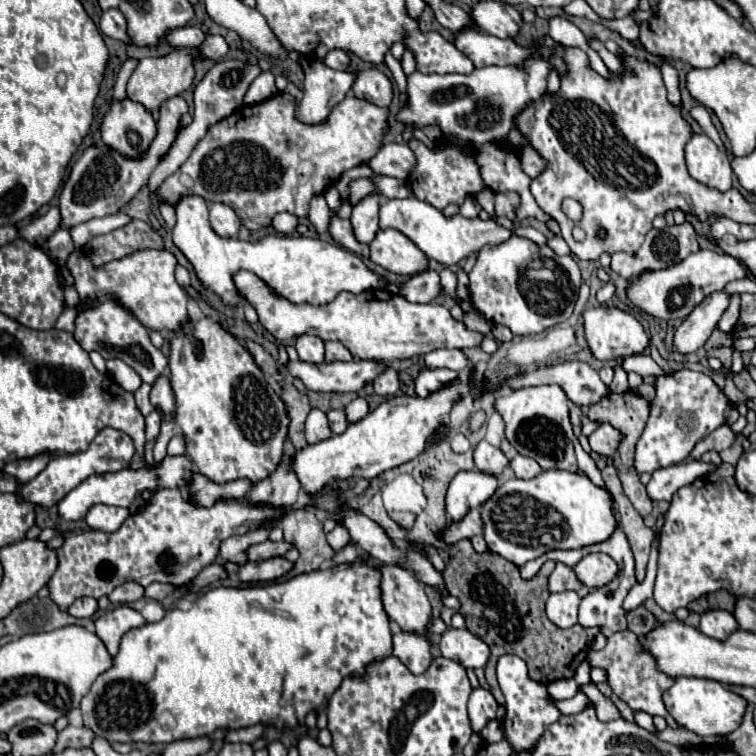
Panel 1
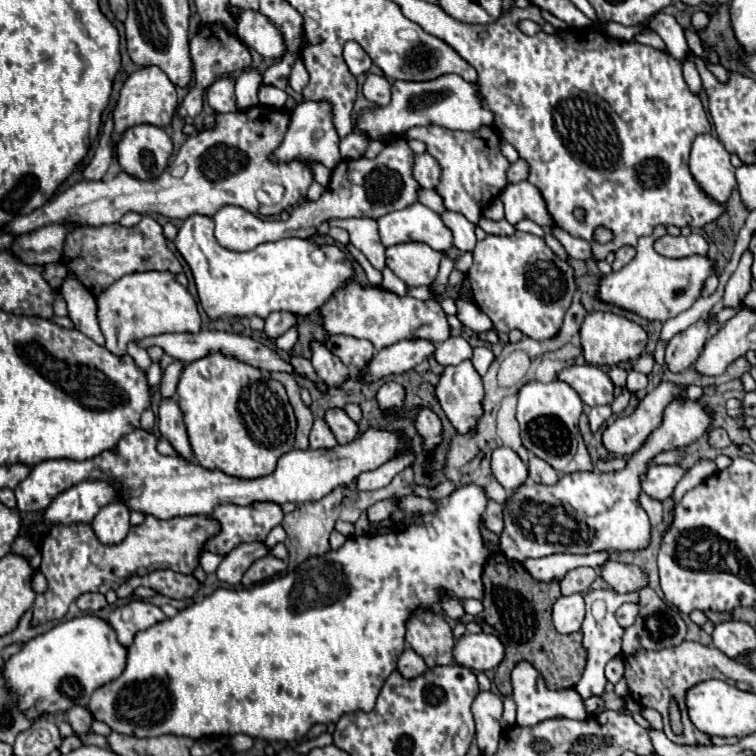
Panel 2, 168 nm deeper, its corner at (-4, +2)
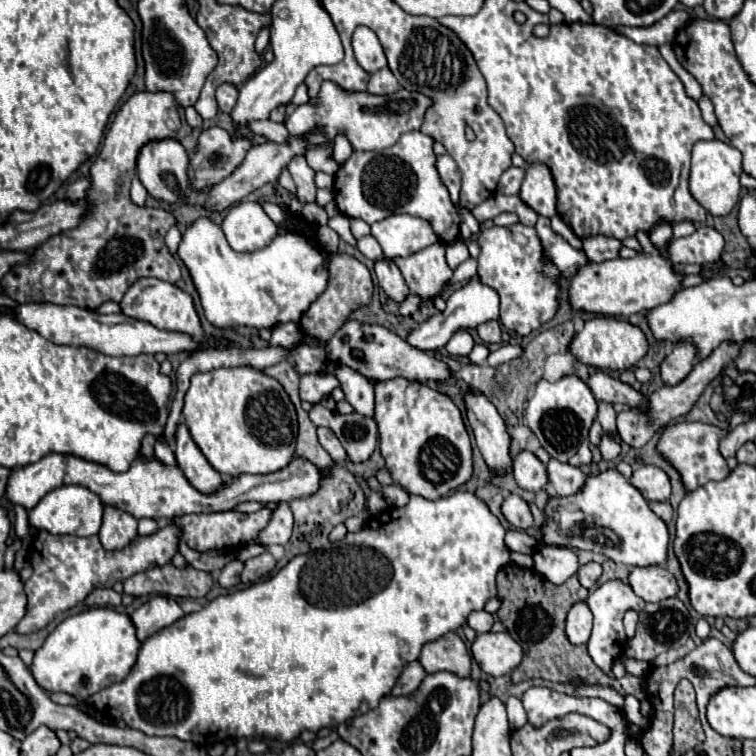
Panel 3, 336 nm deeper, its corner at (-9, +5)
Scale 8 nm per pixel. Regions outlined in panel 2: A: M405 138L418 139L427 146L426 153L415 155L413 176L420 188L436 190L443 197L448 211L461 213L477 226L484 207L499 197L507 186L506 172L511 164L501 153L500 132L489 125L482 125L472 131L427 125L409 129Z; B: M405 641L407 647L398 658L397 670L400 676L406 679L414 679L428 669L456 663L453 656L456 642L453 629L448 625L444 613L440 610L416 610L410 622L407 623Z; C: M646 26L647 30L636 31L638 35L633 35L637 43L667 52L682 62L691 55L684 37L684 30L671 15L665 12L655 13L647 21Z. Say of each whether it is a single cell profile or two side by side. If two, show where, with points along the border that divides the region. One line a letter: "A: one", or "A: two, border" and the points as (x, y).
A: two, border (426, 152), (441, 168), (438, 183), (435, 186), (436, 189)
B: two, border (407, 646), (419, 656), (429, 668)
C: two, border (648, 29), (653, 30), (663, 40), (667, 51)

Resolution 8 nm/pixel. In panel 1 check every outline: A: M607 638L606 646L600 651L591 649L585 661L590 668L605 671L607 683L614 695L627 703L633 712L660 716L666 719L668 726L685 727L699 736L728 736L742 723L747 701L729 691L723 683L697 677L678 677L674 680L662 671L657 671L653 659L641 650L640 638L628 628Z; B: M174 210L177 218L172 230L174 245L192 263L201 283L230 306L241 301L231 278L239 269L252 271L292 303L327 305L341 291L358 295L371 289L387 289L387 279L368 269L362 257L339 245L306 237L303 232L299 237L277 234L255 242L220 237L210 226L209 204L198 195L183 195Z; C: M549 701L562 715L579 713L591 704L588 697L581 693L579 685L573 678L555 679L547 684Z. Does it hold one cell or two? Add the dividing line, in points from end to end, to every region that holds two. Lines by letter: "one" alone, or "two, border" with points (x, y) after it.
A: two, border (674, 680), (662, 692), (661, 700), (664, 709), (679, 725)
B: one
C: two, border (579, 690), (570, 698), (559, 699), (551, 695), (549, 696)

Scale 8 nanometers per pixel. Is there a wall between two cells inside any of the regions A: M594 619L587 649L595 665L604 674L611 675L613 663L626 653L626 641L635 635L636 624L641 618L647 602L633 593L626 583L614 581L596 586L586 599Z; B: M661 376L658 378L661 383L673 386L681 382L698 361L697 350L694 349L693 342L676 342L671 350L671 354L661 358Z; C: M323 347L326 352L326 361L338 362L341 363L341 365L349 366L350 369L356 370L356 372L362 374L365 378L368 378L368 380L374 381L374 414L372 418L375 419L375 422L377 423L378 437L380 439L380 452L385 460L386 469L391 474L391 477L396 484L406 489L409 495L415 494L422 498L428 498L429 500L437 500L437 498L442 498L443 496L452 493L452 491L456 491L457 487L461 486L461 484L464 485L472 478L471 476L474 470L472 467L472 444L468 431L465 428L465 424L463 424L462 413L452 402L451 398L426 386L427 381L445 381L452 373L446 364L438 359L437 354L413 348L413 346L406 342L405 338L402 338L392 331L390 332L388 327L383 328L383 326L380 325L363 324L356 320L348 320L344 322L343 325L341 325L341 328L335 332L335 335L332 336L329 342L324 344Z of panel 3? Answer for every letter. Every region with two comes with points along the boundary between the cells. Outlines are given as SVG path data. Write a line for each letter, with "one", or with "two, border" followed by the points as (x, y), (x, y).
A: two, border (641, 614), (634, 609), (629, 609), (623, 615), (621, 620), (627, 638)
B: one
C: two, border (374, 382), (400, 376), (425, 383)

